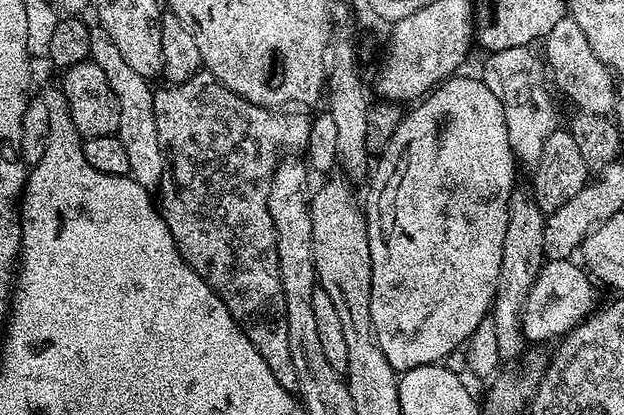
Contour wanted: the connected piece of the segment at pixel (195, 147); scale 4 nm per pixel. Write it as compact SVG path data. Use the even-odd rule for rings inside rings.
M206 72L197 73L189 80L167 84L164 87L164 90L161 88L155 90L155 99L153 100L153 116L157 116L157 140L161 140L165 155L163 179L157 187L159 213L163 215L165 224L175 241L175 247L179 249L181 256L189 264L189 268L193 268L197 272L197 276L201 276L207 281L209 288L213 292L217 292L217 296L229 308L229 312L235 323L241 328L241 332L245 332L245 336L249 336L253 348L257 348L257 352L261 352L261 360L265 360L265 364L269 364L277 381L285 389L294 391L298 387L299 381L297 372L293 372L293 356L289 353L289 320L285 320L285 292L281 288L281 276L277 264L277 232L273 224L273 216L269 214L267 197L271 191L271 181L275 175L275 169L284 155L288 152L306 151L311 118L303 115L306 114L303 112L266 110L264 106L246 102L241 95L234 94L230 88L222 86L212 74Z

